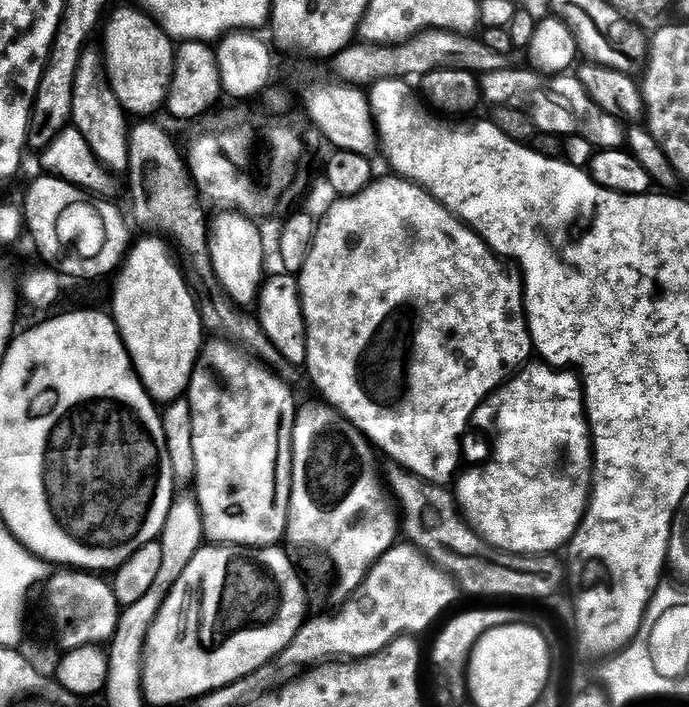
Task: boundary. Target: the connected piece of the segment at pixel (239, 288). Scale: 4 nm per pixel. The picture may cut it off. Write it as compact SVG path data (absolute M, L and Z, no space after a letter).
M224 210L217 216L220 217L211 221L208 242L208 252L212 256L216 279L237 306L255 305L260 299L260 289L266 279L261 225L255 220L249 220L247 215L238 210Z

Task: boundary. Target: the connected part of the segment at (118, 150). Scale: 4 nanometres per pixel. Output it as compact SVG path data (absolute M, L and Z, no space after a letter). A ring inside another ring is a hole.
M85 50L78 64L78 74L74 78L74 102L72 103L71 123L80 131L82 138L90 146L97 160L109 173L127 173L128 166L128 134L130 126L125 119L126 113L118 102L108 80L104 67L104 58L99 51Z

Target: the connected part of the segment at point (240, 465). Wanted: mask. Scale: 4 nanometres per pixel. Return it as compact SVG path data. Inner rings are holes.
M209 339L205 343L204 351L200 353L200 360L192 371L191 382L188 383L186 398L191 402L192 413L196 419L194 492L204 514L205 537L213 545L270 548L285 539L294 482L292 435L298 411L298 403L296 404L288 387L275 372L259 362L253 362L235 344L228 344L225 340ZM280 464L284 467L284 485L280 492L276 492L276 471Z

